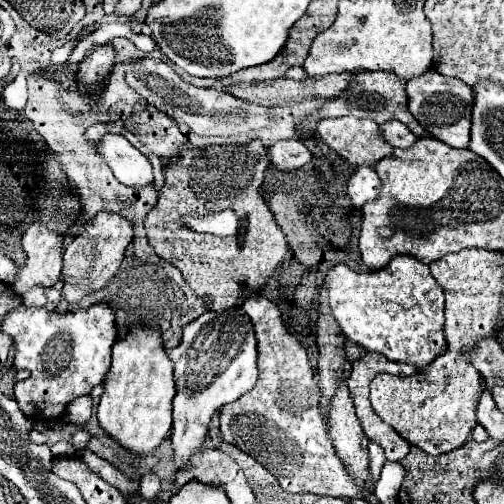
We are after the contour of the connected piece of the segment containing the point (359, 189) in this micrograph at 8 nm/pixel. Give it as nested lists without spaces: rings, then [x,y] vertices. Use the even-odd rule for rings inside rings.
[[[369,166],[357,168],[357,172],[351,176],[347,184],[347,194],[355,208],[361,208],[367,200],[375,200],[381,192],[381,180],[377,172]]]

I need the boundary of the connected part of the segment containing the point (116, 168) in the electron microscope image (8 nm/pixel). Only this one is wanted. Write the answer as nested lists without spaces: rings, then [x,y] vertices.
[[[107,132],[97,140],[97,154],[107,162],[115,178],[127,186],[141,188],[153,182],[151,162],[125,136]]]

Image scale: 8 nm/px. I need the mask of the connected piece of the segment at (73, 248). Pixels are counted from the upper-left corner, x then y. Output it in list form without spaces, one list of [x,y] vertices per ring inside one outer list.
[[[99,212],[93,218],[93,222],[89,222],[87,228],[63,252],[63,274],[61,274],[63,294],[61,298],[67,304],[77,304],[81,298],[93,296],[95,292],[99,292],[99,288],[107,286],[115,278],[131,240],[133,240],[133,228],[129,220],[117,214],[111,214],[111,212]]]

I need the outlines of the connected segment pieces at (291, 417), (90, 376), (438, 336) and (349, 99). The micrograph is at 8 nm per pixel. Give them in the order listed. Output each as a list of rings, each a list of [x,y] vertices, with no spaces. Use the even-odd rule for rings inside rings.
[[[251,296],[243,304],[243,310],[249,314],[257,334],[259,380],[239,400],[219,410],[223,440],[239,446],[263,464],[281,480],[281,488],[287,492],[375,500],[375,482],[379,480],[379,472],[387,460],[383,448],[379,444],[369,444],[369,476],[365,486],[357,486],[353,474],[335,454],[327,434],[327,424],[319,408],[321,394],[317,372],[309,362],[305,346],[283,326],[281,312],[269,298]]]
[[[105,304],[65,314],[21,306],[5,316],[3,332],[15,340],[15,370],[29,372],[29,378],[19,380],[13,390],[19,408],[35,424],[63,418],[71,400],[89,394],[105,380],[111,366],[111,348],[117,340],[115,314]]]
[[[397,254],[383,270],[355,272],[337,264],[327,274],[329,302],[343,334],[369,352],[379,352],[387,360],[419,366],[419,372],[445,352],[443,334],[443,288],[435,282],[429,266],[409,254]]]
[[[361,72],[357,76],[353,76],[351,86],[335,100],[327,100],[325,106],[321,108],[319,116],[321,118],[339,118],[339,116],[357,116],[357,118],[371,118],[377,124],[383,122],[391,122],[391,120],[399,120],[403,122],[417,138],[429,136],[427,130],[423,130],[423,126],[419,126],[419,122],[415,122],[415,118],[409,114],[407,110],[407,94],[405,94],[405,80],[401,80],[399,76],[395,76],[393,72]]]

